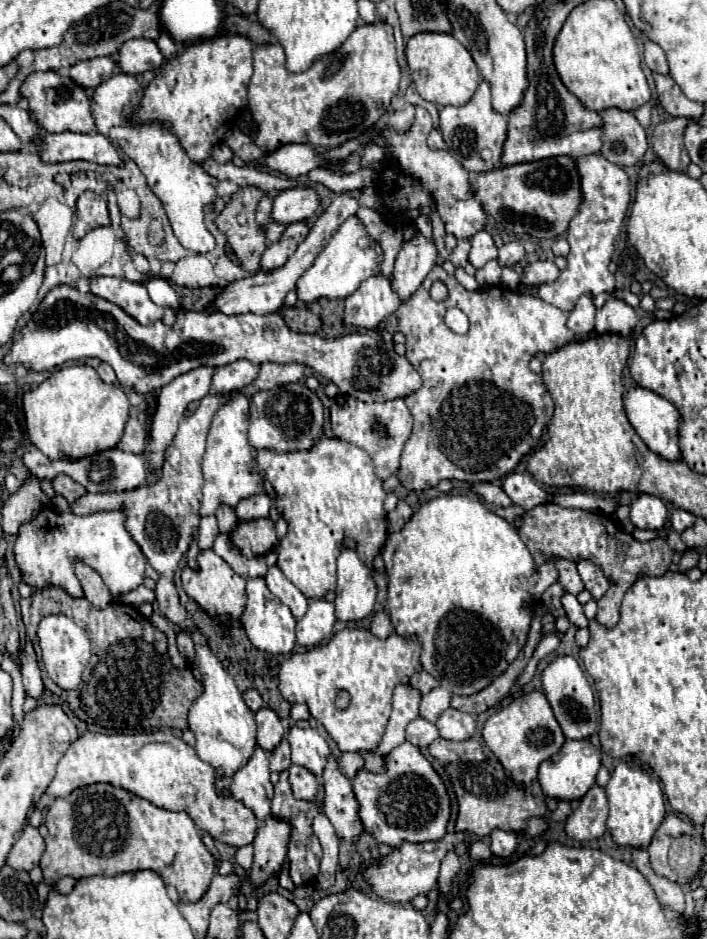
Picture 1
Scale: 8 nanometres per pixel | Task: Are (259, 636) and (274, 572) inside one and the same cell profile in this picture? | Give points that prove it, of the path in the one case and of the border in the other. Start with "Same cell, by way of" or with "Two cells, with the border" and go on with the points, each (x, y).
Two cells, with the border (264, 577), (270, 592), (288, 606), (292, 611), (292, 616), (297, 621)

